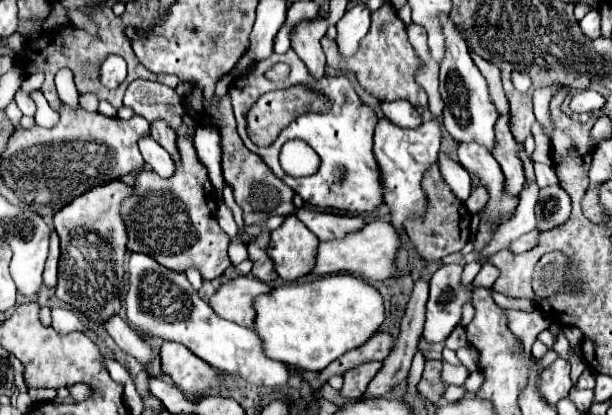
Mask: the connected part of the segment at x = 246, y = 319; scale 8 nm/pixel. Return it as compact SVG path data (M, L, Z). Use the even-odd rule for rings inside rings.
M238 276L234 280L224 282L214 296L210 298L210 308L224 320L236 322L244 328L250 328L254 322L252 298L258 294L266 294L272 288L260 282L254 276Z

